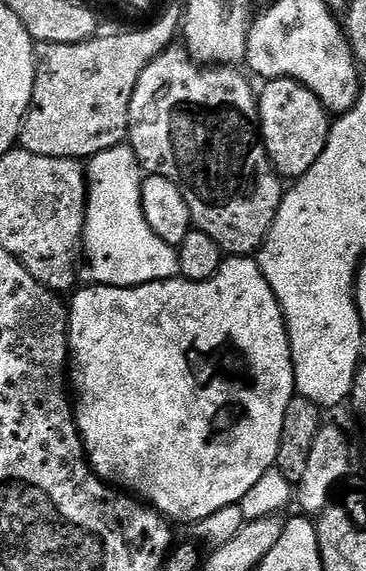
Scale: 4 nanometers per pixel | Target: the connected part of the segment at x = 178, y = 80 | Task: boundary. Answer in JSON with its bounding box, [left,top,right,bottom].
[127,44,283,256]

